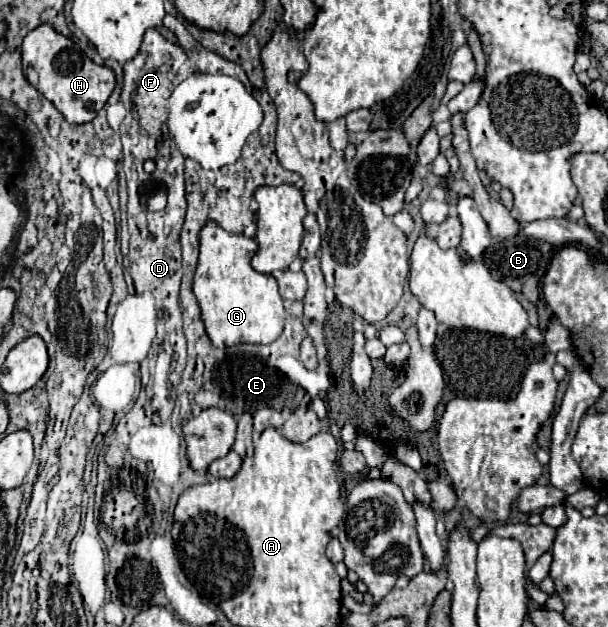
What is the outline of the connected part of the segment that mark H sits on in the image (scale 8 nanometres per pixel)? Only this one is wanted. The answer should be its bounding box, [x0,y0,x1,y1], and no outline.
[22,23,116,123]

